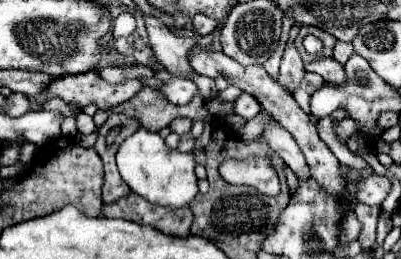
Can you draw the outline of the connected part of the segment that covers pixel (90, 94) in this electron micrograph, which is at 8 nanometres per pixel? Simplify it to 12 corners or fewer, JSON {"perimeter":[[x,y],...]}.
{"perimeter":[[96,70],[66,74],[50,84],[46,96],[32,110],[52,96],[110,110],[136,96],[144,84],[112,84]]}

